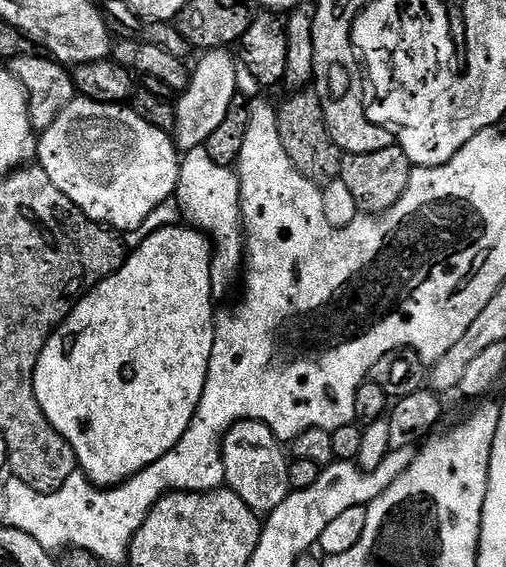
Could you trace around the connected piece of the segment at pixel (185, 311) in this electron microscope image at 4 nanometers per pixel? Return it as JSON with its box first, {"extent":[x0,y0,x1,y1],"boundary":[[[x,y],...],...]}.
{"extent":[34,224,216,488],"boundary":[[[185,224],[152,231],[147,239],[137,243],[129,251],[126,261],[116,273],[99,282],[97,286],[93,286],[91,290],[87,290],[78,299],[69,316],[57,326],[50,339],[44,344],[44,352],[40,352],[40,360],[36,364],[34,373],[36,400],[40,400],[40,408],[48,424],[52,424],[52,428],[56,428],[56,432],[60,432],[60,436],[64,436],[64,440],[72,444],[78,457],[78,470],[99,488],[118,486],[139,474],[144,468],[156,464],[160,456],[172,452],[172,448],[180,444],[184,432],[188,432],[188,424],[192,424],[192,416],[200,404],[200,396],[204,396],[204,384],[208,380],[208,364],[212,360],[214,343],[216,299],[212,288],[211,253],[209,237],[201,230],[195,230]]]}

